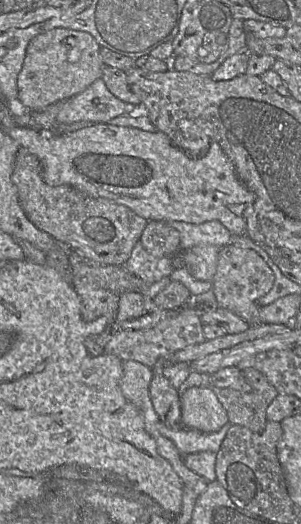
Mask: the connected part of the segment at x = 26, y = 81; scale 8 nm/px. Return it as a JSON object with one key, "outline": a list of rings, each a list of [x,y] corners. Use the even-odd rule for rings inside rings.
{"outline":[[[54,28],[35,36],[28,44],[22,69],[17,78],[18,102],[21,110],[38,111],[85,91],[101,79],[105,66],[100,57],[100,45],[87,32],[67,28]]]}

